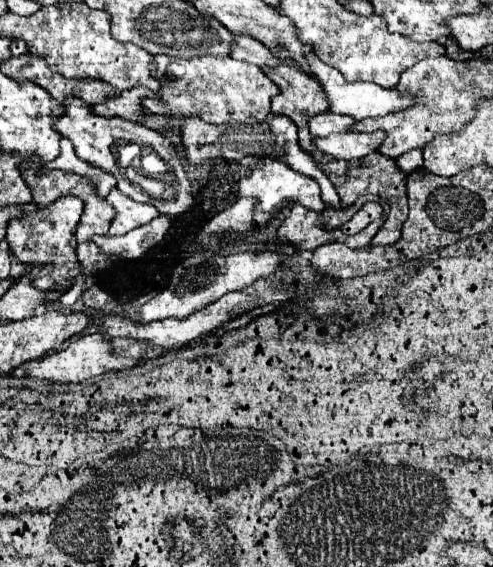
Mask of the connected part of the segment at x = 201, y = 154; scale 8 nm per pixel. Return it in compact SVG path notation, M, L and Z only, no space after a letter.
M271 113L265 121L249 119L245 123L233 123L233 125L207 125L207 123L199 121L199 119L185 119L185 125L181 127L181 135L183 135L183 145L185 145L187 159L193 165L201 165L203 161L217 159L217 157L235 159L235 161L241 161L247 155L251 155L255 159L273 157L273 159L279 159L283 163L289 163L289 167L293 167L295 171L313 177L321 187L323 203L327 207L339 209L339 195L337 195L333 183L317 169L313 157L299 147L299 143L297 143L297 127L293 125L293 121L287 119L287 129L277 129L277 123L275 123L277 119L279 119L279 115L275 115L275 113Z

